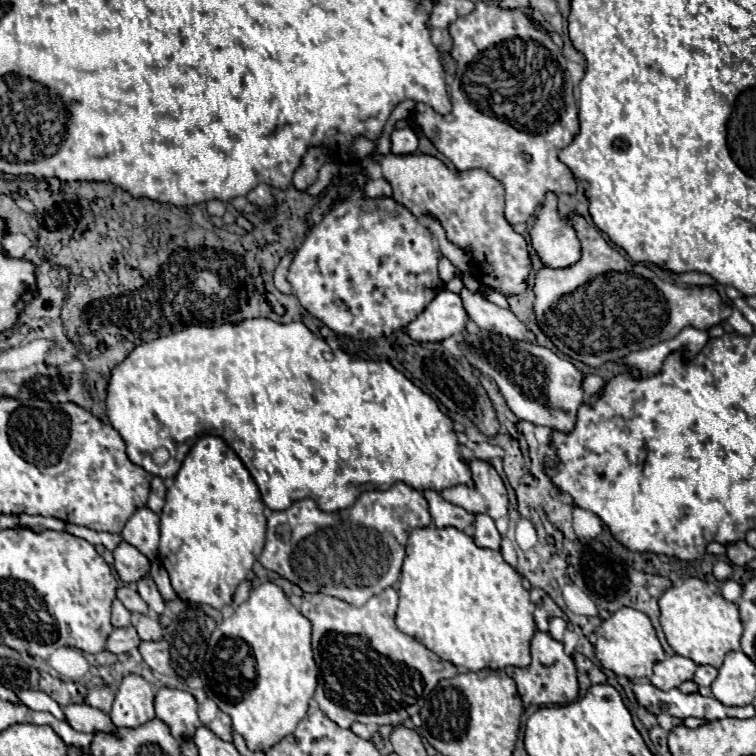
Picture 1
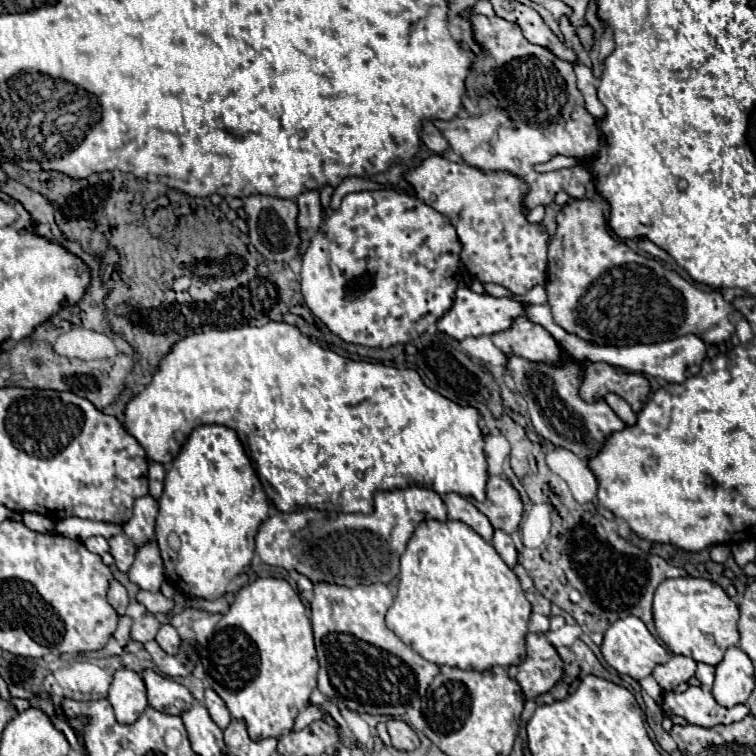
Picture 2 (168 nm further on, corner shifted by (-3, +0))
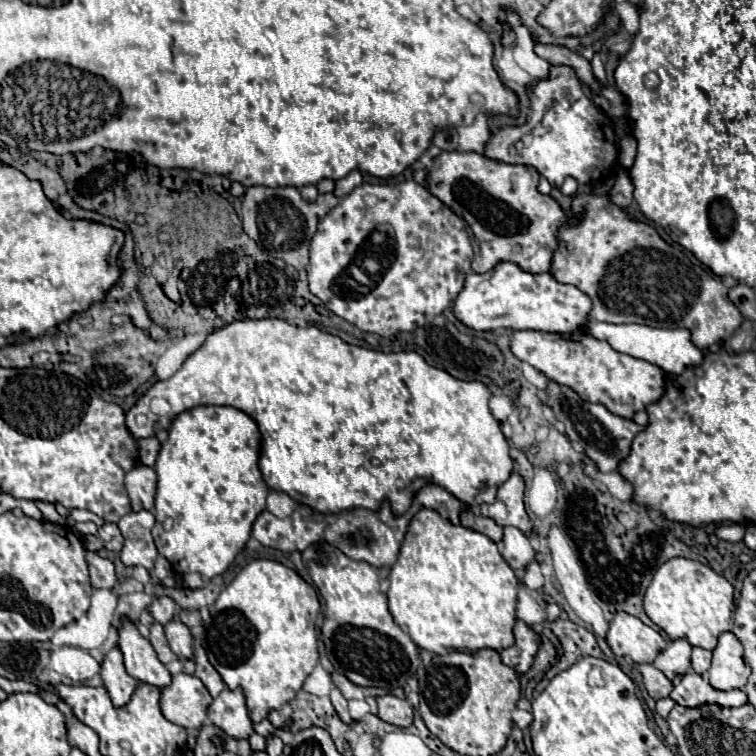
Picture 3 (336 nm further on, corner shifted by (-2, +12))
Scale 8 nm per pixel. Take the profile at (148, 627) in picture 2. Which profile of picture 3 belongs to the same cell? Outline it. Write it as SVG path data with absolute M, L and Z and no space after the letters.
M156 598L156 600L148 606L150 616L152 616L158 624L170 622L172 616L174 616L174 610L176 610L176 602L174 602L172 598Z

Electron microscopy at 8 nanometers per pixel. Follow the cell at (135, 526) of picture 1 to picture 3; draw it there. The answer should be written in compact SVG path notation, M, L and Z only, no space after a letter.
M138 464L138 468L126 474L126 490L132 500L132 512L154 510L156 496L156 472L154 468L146 468Z

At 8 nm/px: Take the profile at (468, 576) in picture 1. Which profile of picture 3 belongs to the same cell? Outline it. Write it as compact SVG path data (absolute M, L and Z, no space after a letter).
M420 508L408 526L400 556L392 566L388 580L388 606L392 606L394 622L416 642L416 646L434 654L446 654L452 650L476 652L482 648L500 652L514 644L516 598L520 586L514 570L504 562L488 536L462 524L452 524L436 510Z

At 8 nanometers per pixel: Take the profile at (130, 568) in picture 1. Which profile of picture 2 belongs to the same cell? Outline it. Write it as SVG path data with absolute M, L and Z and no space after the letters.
M125 534L111 536L107 542L109 542L109 552L115 558L117 568L121 572L127 572L135 560L135 544L131 544L131 540Z

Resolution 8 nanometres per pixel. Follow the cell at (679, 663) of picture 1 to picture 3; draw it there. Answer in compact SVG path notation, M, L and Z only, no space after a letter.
M672 640L668 648L656 656L654 666L664 672L666 678L674 680L676 676L682 676L690 670L690 656L692 646L688 644L688 640Z

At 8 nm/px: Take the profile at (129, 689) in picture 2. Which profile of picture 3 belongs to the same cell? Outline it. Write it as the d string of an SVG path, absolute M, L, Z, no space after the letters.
M114 648L106 654L100 676L104 680L104 686L106 686L114 706L128 704L134 690L138 688L138 680L134 680L124 668L124 658L122 658L120 648Z

